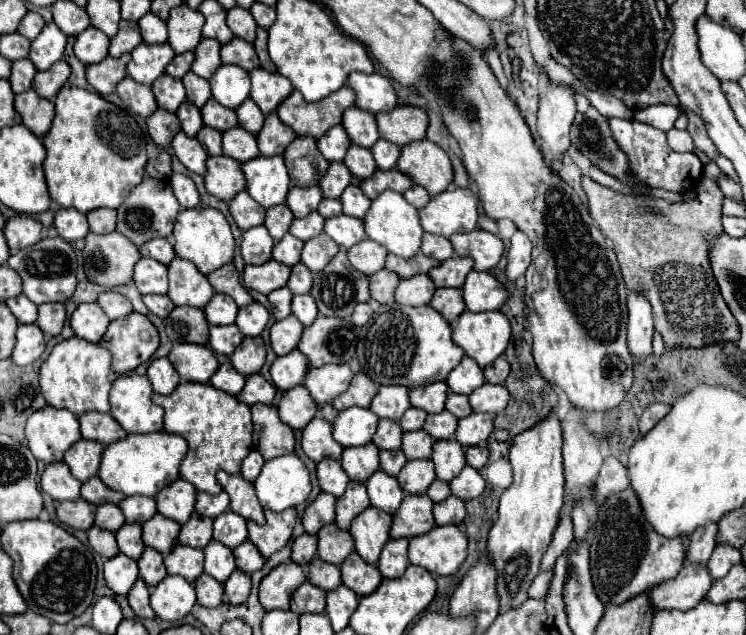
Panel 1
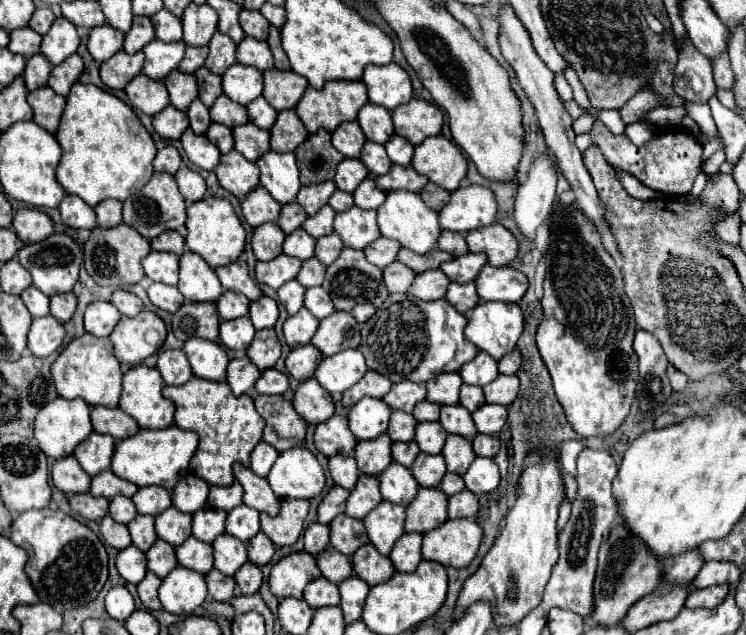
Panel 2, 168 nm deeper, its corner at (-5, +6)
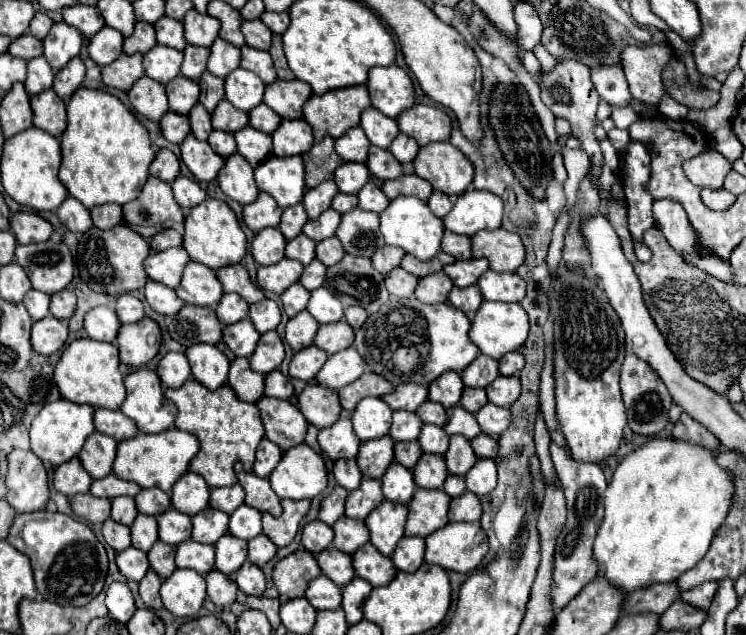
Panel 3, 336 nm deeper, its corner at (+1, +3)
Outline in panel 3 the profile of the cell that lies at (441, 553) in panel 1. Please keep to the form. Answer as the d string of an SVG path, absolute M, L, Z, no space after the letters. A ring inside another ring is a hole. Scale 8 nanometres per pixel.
M447 523L445 527L437 529L437 533L431 533L427 539L425 549L425 561L433 565L441 565L447 571L457 573L473 573L483 557L489 551L489 539L487 533L481 529L479 523Z

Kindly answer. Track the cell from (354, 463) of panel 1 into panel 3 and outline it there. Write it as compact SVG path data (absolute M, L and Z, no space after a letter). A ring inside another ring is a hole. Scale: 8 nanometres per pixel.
M389 435L361 443L357 455L361 473L371 479L381 479L385 469L393 463L393 459L393 439Z

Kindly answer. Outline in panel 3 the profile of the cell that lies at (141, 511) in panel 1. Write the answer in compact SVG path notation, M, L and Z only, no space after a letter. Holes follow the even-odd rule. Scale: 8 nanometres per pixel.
M153 487L153 489L143 489L135 497L135 503L137 503L139 513L157 517L157 515L161 515L163 511L167 511L171 507L171 497L165 491Z

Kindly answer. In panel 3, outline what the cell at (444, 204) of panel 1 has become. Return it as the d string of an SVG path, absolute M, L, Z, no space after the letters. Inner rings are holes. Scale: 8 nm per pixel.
M469 189L457 197L451 213L443 219L445 229L473 237L483 229L499 229L503 217L501 197L489 191Z

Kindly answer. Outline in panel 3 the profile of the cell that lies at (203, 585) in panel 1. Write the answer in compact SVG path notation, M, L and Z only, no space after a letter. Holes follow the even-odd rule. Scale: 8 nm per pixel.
M213 569L211 573L205 575L205 581L207 581L207 597L219 605L219 607L225 607L225 605L231 605L235 603L235 597L237 597L237 583L233 581L233 577L229 575L223 575L221 571Z

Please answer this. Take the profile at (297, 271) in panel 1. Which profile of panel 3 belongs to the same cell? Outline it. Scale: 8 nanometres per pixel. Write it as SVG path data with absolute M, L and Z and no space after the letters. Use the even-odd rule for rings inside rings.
M315 259L313 263L309 263L309 265L305 267L299 283L301 283L305 289L315 291L315 289L319 289L319 287L323 285L323 281L325 281L325 271L327 271L327 267L325 267L321 261Z

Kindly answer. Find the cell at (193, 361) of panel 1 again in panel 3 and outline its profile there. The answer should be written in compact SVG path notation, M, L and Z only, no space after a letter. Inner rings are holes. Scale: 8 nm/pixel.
M193 345L187 349L187 359L191 363L193 377L209 387L217 389L227 383L229 373L229 359L215 347L215 345Z

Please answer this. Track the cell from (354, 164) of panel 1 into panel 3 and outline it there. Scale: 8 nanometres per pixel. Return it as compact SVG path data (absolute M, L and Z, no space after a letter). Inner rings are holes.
M371 145L371 149L369 149L367 167L369 167L371 175L381 179L381 181L397 179L405 173L403 165L399 161L395 161L395 157L387 149L381 149L381 147L375 147L375 145Z

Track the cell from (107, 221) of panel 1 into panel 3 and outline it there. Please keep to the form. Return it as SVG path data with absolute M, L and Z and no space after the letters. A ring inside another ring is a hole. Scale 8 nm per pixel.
M105 203L105 205L97 205L91 209L91 217L93 217L93 225L99 229L113 229L115 225L119 225L123 221L123 213L121 213L121 205L115 203Z

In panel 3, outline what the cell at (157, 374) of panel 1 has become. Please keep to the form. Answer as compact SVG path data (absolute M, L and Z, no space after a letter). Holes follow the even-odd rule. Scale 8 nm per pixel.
M167 353L157 367L157 375L161 377L165 387L181 387L191 377L189 361L183 353Z

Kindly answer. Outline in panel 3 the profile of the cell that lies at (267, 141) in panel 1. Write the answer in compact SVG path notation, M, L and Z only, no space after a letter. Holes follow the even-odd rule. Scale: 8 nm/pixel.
M283 119L271 137L277 157L301 155L313 147L313 129L305 119Z

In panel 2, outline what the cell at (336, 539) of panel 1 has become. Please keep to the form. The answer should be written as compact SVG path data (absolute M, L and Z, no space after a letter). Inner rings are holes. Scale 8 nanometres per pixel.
M337 516L331 524L331 546L345 556L353 556L353 552L369 542L365 526L361 520L351 516Z

